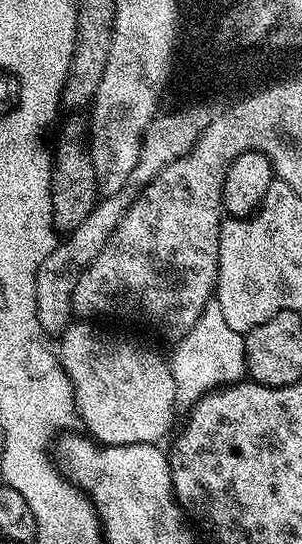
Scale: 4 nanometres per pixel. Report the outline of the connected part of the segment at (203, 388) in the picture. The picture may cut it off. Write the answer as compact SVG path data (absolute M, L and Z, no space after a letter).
M215 301L202 309L202 315L198 317L198 321L194 321L190 333L175 340L173 347L176 348L170 354L170 366L174 377L176 405L180 409L191 409L203 395L209 395L218 387L241 382L248 370L244 335L230 329L226 317L222 317L222 309Z

